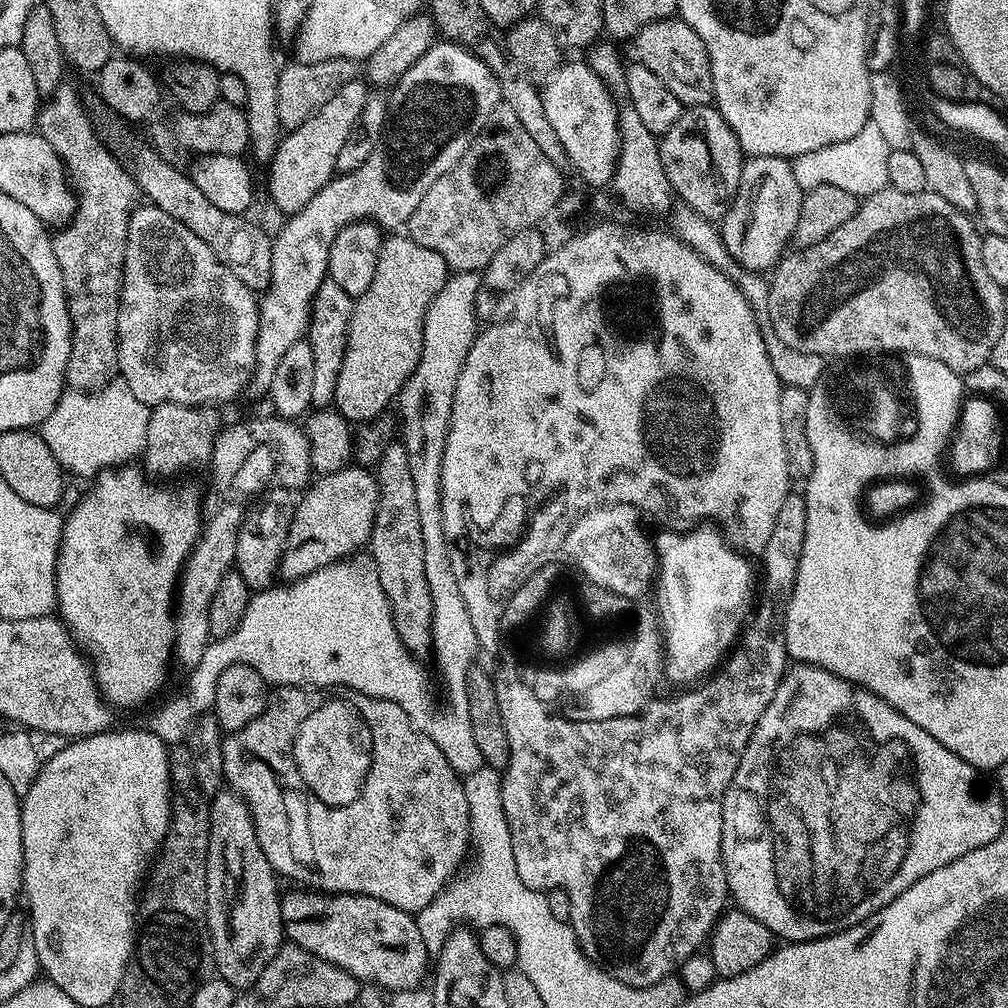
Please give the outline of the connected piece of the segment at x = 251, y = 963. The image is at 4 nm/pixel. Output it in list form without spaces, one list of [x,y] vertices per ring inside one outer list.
[[[221,790],[211,797],[208,806],[208,821],[210,822],[210,834],[208,835],[208,857],[206,858],[206,927],[208,930],[208,939],[210,941],[210,956],[214,961],[215,975],[220,976],[226,982],[230,982],[230,986],[237,990],[249,988],[258,978],[258,974],[262,974],[262,970],[266,970],[266,966],[270,962],[270,958],[274,958],[274,954],[278,954],[278,950],[283,948],[286,943],[284,935],[284,920],[280,916],[281,893],[276,893],[277,873],[273,872],[270,862],[266,862],[266,854],[262,854],[262,846],[258,842],[258,834],[256,827],[252,821],[250,810],[246,806],[246,802],[242,797],[231,790]]]

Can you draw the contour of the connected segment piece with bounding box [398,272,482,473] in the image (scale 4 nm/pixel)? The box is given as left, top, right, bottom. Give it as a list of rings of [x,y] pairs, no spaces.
[[[457,272],[449,275],[447,282],[438,290],[434,302],[428,308],[424,319],[424,341],[422,358],[402,386],[398,397],[399,415],[402,417],[402,437],[408,455],[414,458],[414,464],[421,473],[433,471],[437,463],[437,453],[428,448],[439,449],[446,435],[448,420],[452,417],[454,390],[458,386],[458,374],[470,354],[470,346],[478,335],[477,317],[474,315],[476,292],[482,283],[481,273]]]

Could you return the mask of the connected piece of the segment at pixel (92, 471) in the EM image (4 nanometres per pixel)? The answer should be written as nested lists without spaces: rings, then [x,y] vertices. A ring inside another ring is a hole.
[[[117,378],[105,388],[97,388],[94,392],[65,391],[52,413],[39,425],[38,431],[43,436],[46,446],[50,446],[53,459],[58,461],[65,473],[72,475],[73,472],[88,482],[108,468],[135,461],[146,446],[146,426],[149,422],[149,405],[138,402],[138,398],[134,398],[134,394],[130,394],[130,390],[124,385],[123,379]]]

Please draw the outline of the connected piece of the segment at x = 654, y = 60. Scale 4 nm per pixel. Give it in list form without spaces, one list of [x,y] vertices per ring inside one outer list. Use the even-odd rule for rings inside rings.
[[[679,18],[650,22],[634,38],[636,44],[635,59],[646,66],[646,70],[654,70],[666,87],[674,93],[685,106],[712,104],[714,100],[714,78],[710,68],[710,58],[702,38],[694,34],[688,23]]]

